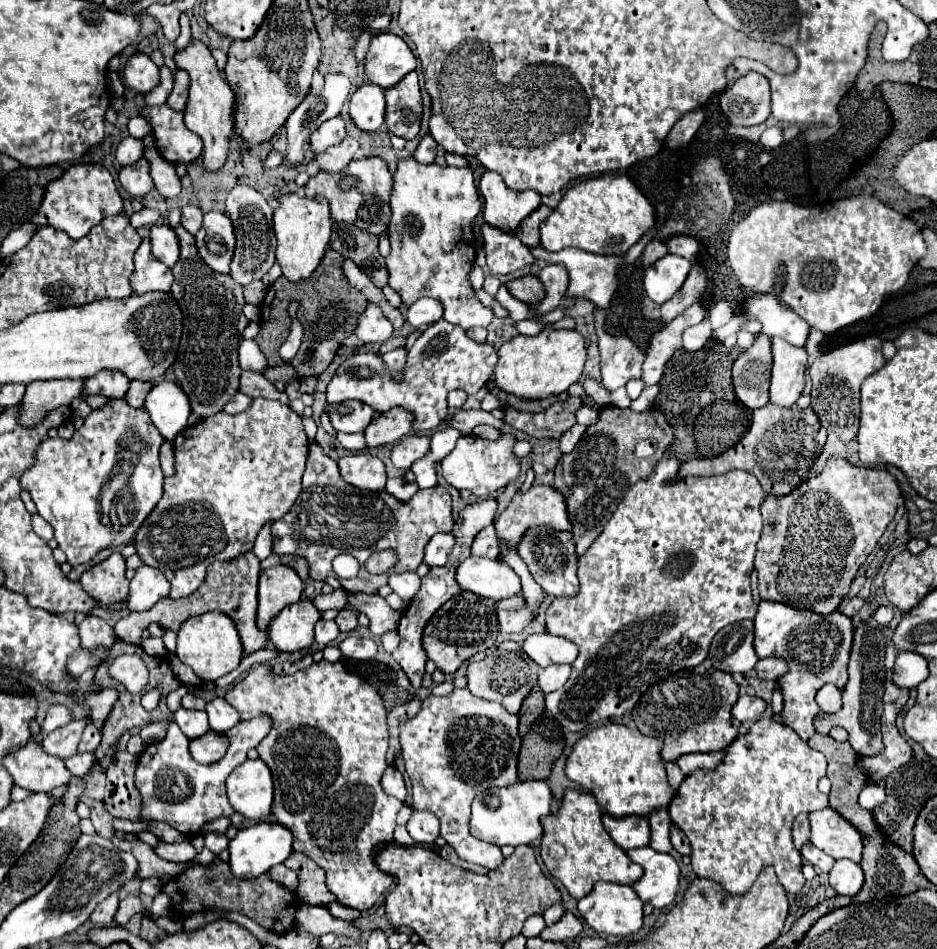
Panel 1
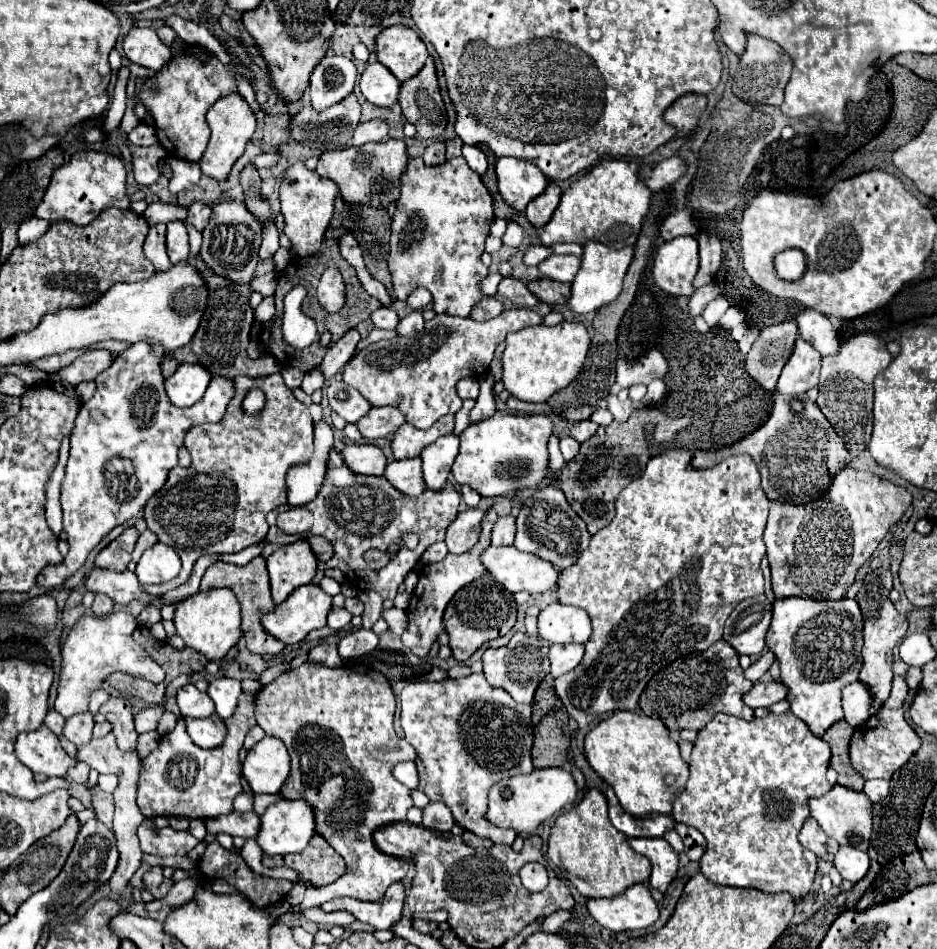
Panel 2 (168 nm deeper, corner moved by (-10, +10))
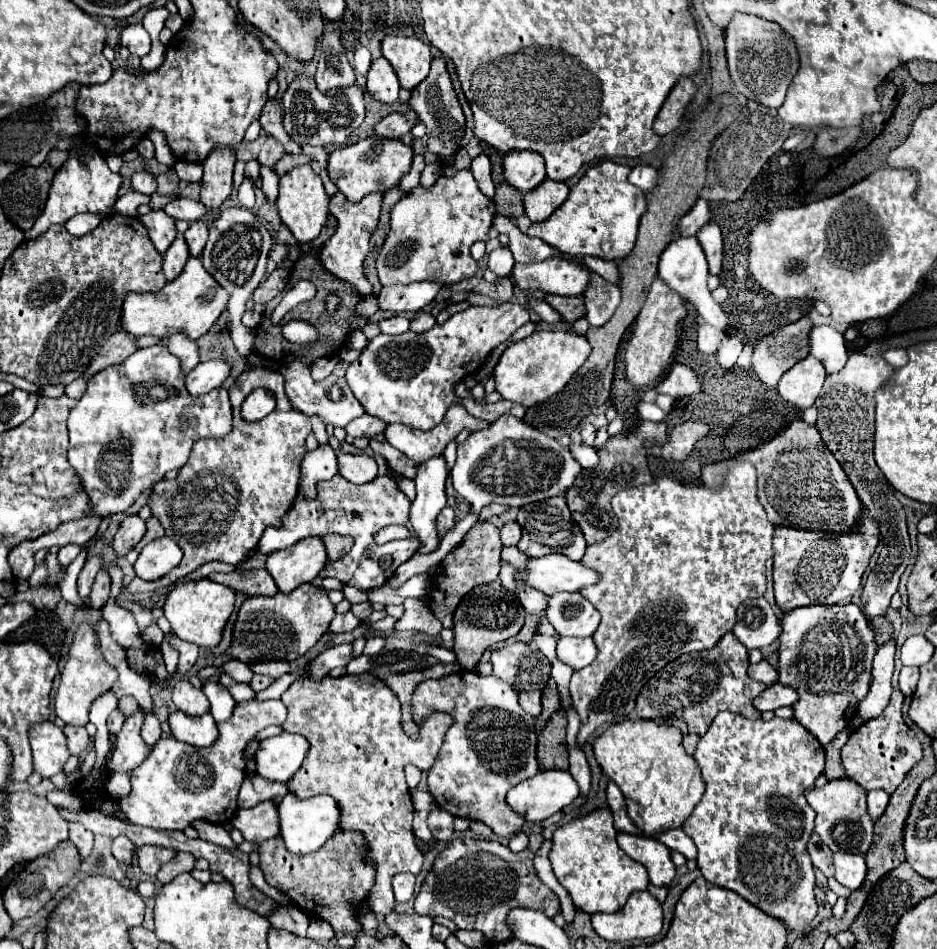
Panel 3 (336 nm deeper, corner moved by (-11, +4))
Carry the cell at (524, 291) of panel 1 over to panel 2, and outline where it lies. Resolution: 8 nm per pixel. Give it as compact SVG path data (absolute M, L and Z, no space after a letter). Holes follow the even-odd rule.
M531 280L527 282L527 288L541 300L547 304L563 304L569 300L571 296L571 284L563 284L557 280Z

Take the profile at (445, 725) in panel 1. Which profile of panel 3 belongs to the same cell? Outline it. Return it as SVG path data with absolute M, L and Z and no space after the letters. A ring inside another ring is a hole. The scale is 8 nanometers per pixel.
M460 670L416 686L412 710L416 724L432 710L450 712L454 716L454 724L446 732L442 748L428 770L428 792L436 804L452 816L488 824L500 838L510 838L520 832L524 818L514 814L508 806L506 792L534 776L540 768L536 762L534 718L518 704L516 690L496 676Z

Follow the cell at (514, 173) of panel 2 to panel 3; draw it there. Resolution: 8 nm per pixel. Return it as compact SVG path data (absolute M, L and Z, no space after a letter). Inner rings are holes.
M514 150L504 154L504 178L520 192L534 190L544 178L544 158L534 150Z

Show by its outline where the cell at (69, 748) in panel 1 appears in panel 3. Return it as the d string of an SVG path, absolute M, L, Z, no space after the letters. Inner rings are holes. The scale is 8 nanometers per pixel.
M66 726L64 732L68 736L68 750L70 750L70 754L80 756L86 750L88 742L90 742L88 732L84 728L78 728L78 726Z

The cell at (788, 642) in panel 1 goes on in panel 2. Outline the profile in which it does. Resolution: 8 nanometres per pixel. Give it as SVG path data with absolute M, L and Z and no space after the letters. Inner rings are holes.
M777 598L773 602L773 618L767 630L767 646L781 664L781 682L789 688L787 702L791 704L791 712L801 718L815 736L823 736L831 724L843 720L841 688L857 680L863 664L863 616L857 600L843 598L839 602L831 602L813 598Z

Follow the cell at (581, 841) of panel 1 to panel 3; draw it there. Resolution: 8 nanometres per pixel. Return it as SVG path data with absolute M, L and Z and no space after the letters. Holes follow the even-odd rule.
M598 808L582 818L562 824L552 840L554 846L548 858L556 880L566 888L574 906L582 912L596 914L620 910L634 890L646 890L650 884L646 868L626 856L626 852L616 844L616 830L608 808Z

